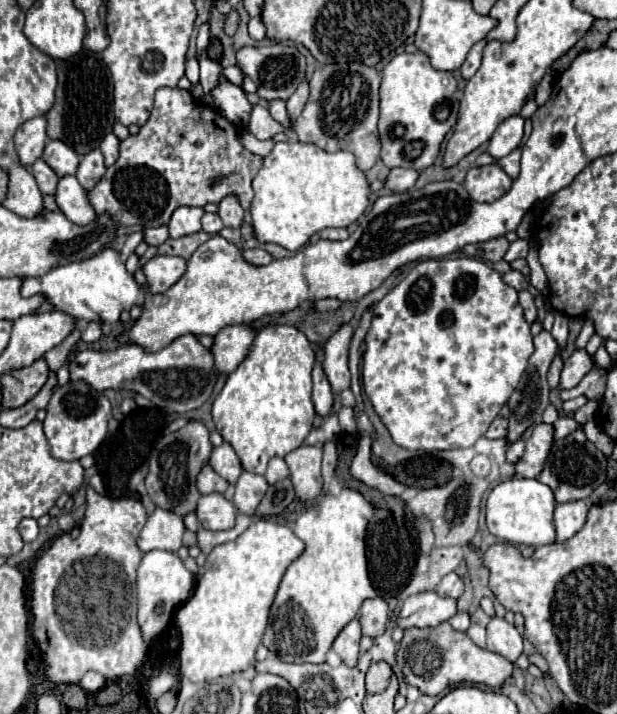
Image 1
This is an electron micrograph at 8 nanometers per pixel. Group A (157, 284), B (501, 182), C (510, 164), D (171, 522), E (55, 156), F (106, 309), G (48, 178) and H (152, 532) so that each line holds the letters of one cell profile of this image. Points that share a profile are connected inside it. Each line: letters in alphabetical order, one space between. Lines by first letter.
A
B
C
D H
E
F
G

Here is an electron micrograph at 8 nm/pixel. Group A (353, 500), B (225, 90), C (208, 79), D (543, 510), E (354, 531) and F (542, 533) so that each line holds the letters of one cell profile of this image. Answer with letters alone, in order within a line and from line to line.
A E
B
C
D F

